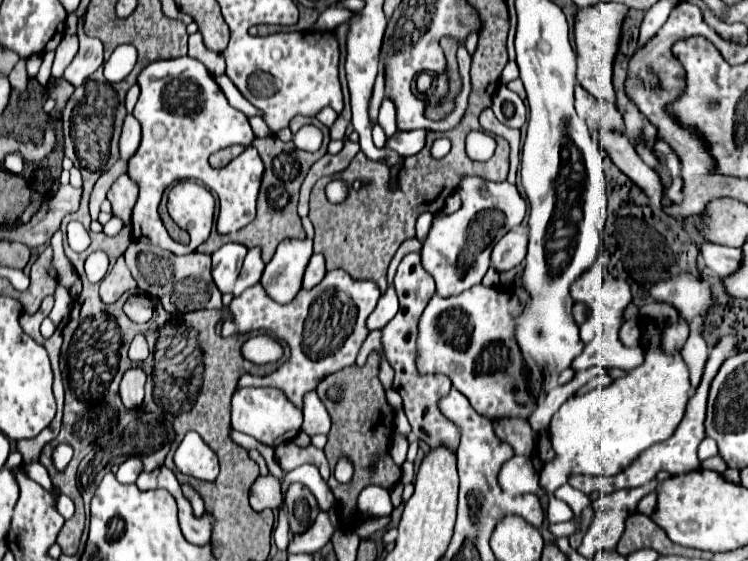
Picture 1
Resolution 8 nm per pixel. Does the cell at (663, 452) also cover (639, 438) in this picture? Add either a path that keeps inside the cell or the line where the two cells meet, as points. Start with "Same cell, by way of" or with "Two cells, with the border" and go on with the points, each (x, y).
Two cells, with the border (619, 472), (625, 471), (644, 451), (647, 451), (647, 448), (670, 439), (676, 432), (676, 429), (678, 429), (678, 425), (682, 422), (683, 418)

